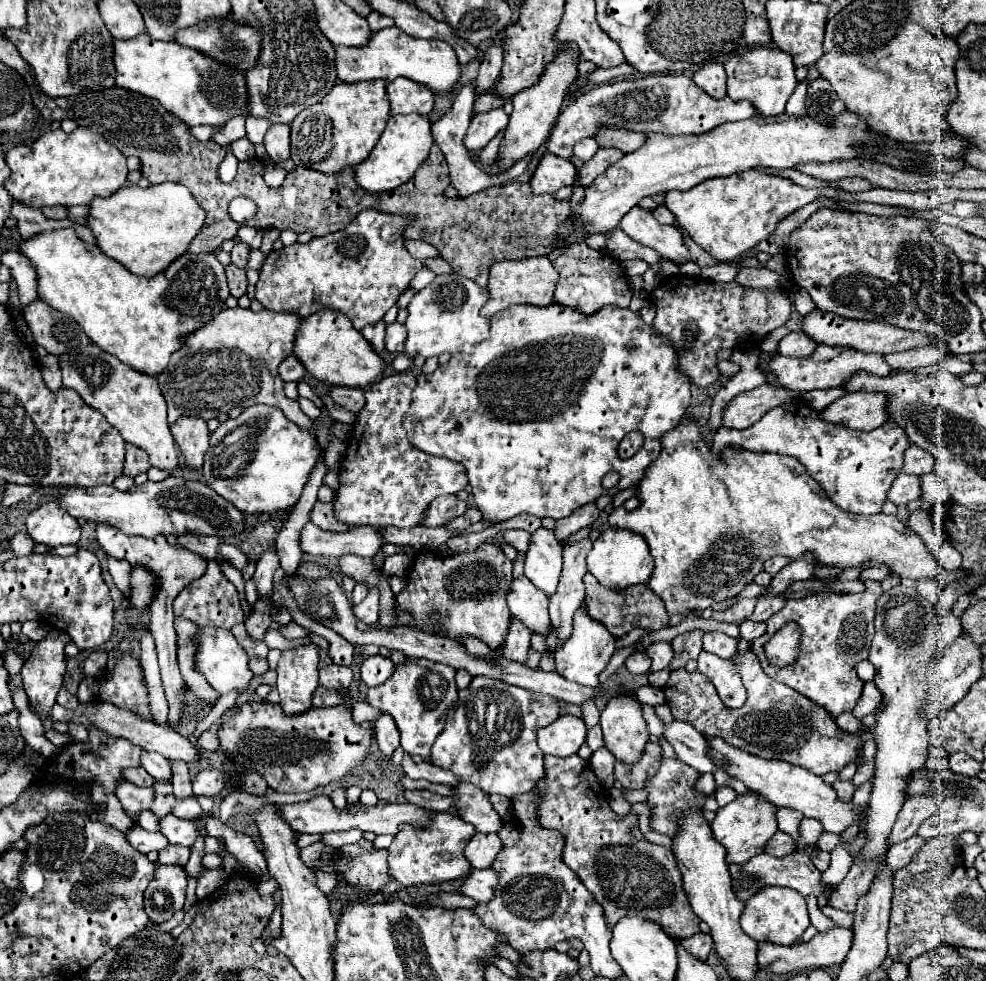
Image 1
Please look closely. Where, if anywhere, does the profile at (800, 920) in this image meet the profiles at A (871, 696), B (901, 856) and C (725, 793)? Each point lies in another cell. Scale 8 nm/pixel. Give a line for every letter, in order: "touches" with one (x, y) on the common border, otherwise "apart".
A: apart
B: apart
C: apart

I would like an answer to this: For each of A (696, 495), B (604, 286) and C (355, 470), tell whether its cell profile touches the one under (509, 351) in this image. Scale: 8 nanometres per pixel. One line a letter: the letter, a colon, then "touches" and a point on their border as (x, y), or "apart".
A: touches (660, 450)
B: touches (593, 312)
C: touches (423, 450)

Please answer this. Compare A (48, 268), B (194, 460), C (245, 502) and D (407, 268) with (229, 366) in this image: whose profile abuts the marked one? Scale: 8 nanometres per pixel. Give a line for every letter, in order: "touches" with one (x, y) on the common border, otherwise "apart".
A: touches (185, 336)
B: touches (190, 415)
C: touches (282, 412)
D: touches (284, 312)

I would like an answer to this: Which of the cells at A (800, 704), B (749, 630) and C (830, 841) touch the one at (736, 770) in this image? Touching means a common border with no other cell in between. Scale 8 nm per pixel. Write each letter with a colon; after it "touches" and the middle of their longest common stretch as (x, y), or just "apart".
A: touches (763, 756)
B: apart
C: touches (831, 832)

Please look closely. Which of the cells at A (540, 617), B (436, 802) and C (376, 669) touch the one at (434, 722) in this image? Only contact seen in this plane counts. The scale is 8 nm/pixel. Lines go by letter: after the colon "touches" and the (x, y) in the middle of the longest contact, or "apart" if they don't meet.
A: apart
B: apart
C: touches (385, 680)

